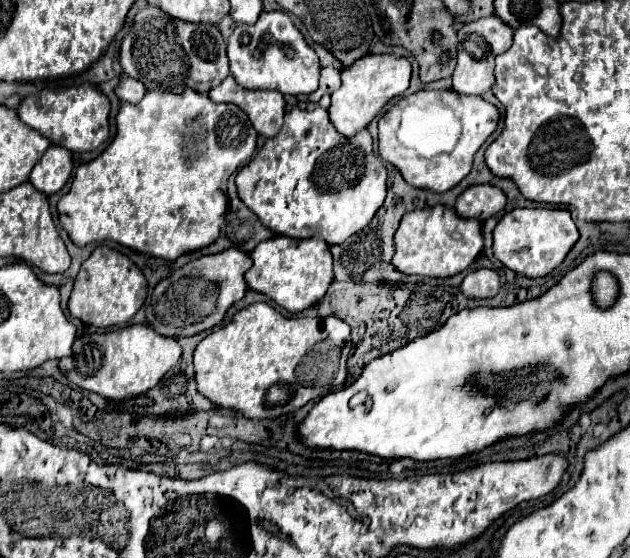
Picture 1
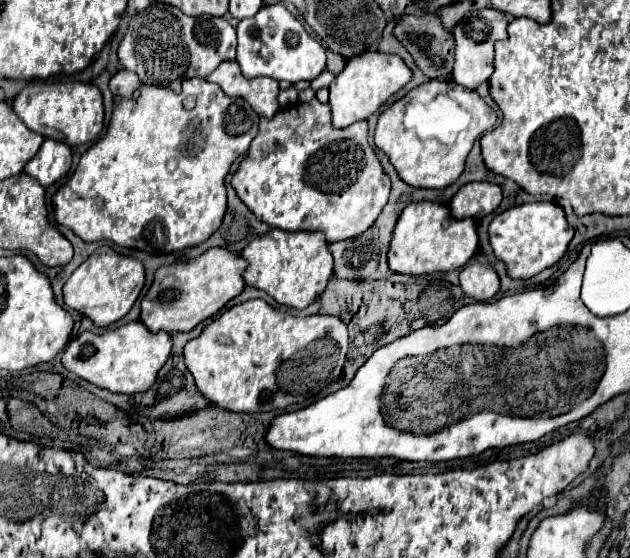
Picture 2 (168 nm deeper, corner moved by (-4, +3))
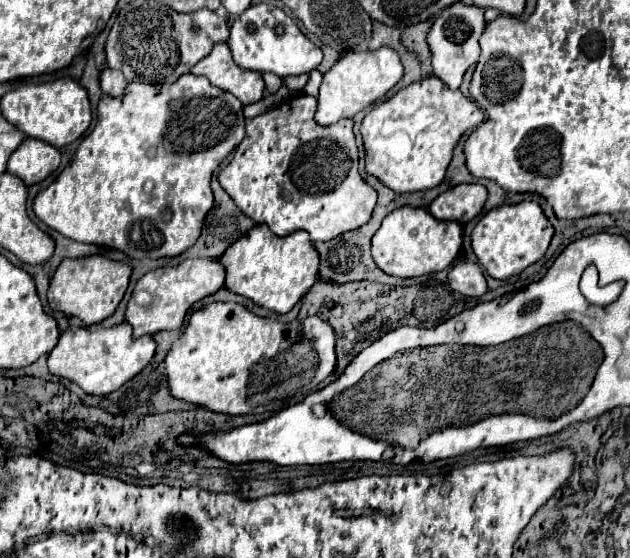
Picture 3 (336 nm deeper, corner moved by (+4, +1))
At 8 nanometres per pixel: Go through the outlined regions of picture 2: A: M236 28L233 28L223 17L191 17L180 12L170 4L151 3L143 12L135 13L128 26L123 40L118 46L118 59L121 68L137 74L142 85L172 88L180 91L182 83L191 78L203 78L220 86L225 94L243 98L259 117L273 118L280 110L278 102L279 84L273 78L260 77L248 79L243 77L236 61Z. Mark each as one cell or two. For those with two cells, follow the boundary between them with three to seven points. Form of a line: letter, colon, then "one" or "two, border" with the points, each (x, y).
A: two, border (235, 61), (222, 61), (205, 78)

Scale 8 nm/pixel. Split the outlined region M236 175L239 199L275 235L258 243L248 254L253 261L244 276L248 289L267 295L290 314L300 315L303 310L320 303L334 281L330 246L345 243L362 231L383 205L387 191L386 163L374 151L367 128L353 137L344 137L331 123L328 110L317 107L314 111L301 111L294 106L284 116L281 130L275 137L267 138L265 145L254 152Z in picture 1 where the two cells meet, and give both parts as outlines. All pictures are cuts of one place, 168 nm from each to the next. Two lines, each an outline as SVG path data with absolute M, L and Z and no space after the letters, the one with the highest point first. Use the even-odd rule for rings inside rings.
M292 107L284 116L281 130L275 137L267 138L265 145L254 152L236 175L235 186L239 199L274 235L292 239L309 239L311 235L316 235L330 246L345 243L371 223L383 205L387 191L386 163L374 151L367 128L353 137L344 137L331 123L328 110L320 107L314 111Z
M275 235L262 241L248 254L253 261L245 273L248 289L267 295L290 314L297 314L316 306L334 281L333 256L330 245L322 237L311 235L309 239L292 239Z

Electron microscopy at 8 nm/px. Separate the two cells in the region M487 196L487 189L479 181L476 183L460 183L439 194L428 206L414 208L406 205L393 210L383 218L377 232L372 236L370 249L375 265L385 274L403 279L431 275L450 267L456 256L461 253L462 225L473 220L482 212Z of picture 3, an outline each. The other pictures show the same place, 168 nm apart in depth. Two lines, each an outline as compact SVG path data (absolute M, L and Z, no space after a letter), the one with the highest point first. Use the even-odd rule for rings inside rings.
M479 181L460 183L439 194L427 209L437 220L465 225L482 212L487 196L487 189Z
M406 205L383 218L377 232L372 236L371 255L375 265L393 277L406 279L431 275L451 266L461 253L462 235L462 225L458 222L433 218L427 206L414 208Z

